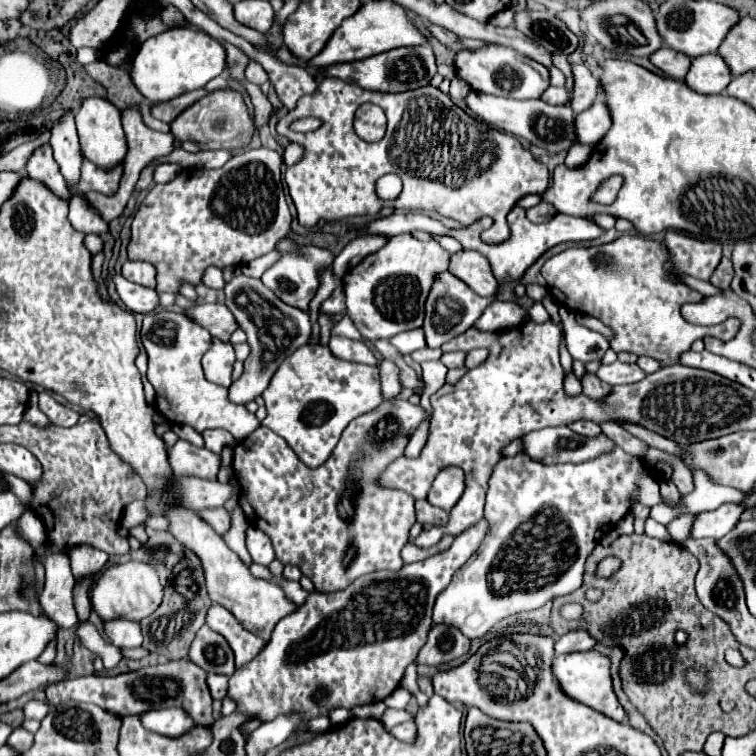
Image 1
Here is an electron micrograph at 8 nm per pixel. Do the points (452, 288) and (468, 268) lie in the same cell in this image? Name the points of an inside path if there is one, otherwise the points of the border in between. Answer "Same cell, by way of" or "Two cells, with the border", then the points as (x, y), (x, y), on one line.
Two cells, with the border (449, 270), (457, 278), (464, 281), (473, 292), (482, 297), (494, 297)

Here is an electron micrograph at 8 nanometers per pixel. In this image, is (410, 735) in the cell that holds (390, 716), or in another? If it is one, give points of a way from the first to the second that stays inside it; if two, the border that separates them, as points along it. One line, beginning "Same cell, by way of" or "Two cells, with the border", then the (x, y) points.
Two cells, with the border (389, 730), (392, 730), (396, 725), (405, 723), (409, 720), (413, 720)

